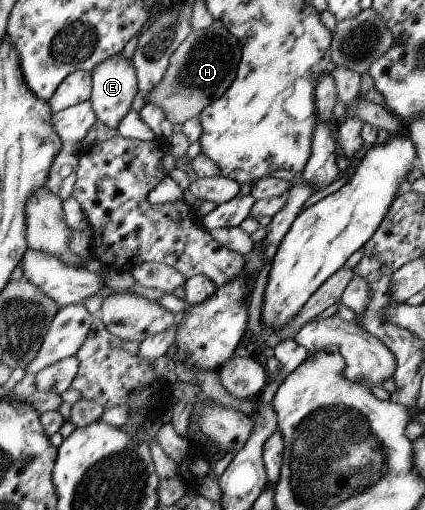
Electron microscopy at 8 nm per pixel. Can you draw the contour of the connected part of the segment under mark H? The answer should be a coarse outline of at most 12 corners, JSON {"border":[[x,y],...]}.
{"border":[[218,21],[191,30],[144,100],[172,124],[232,84],[240,44]]}

